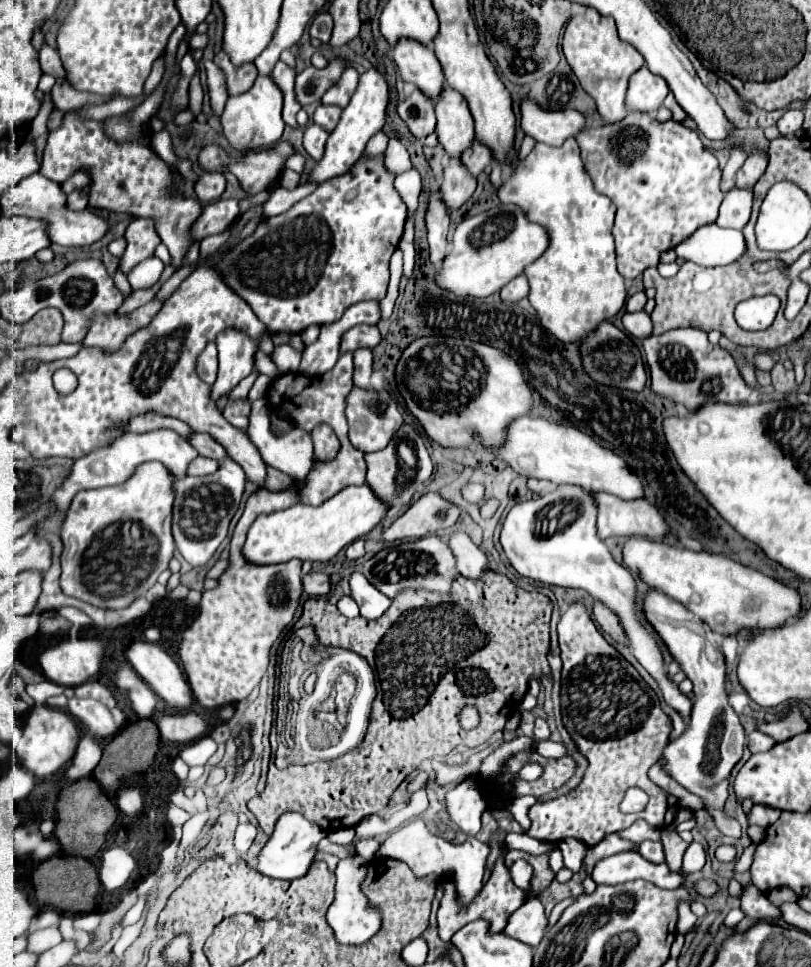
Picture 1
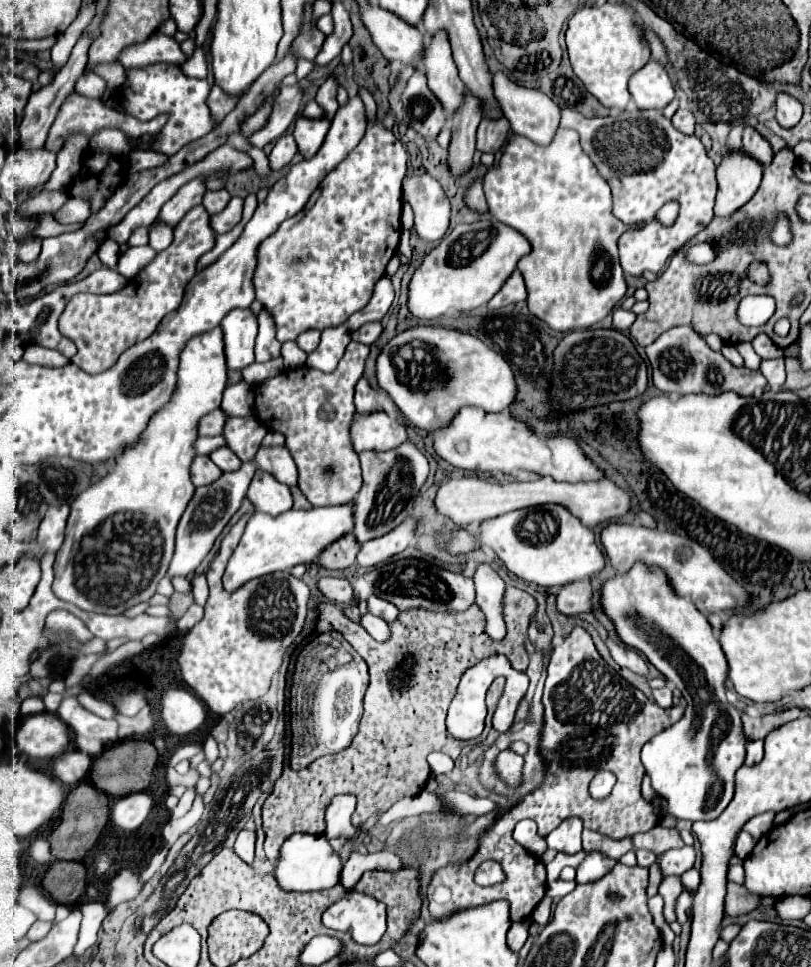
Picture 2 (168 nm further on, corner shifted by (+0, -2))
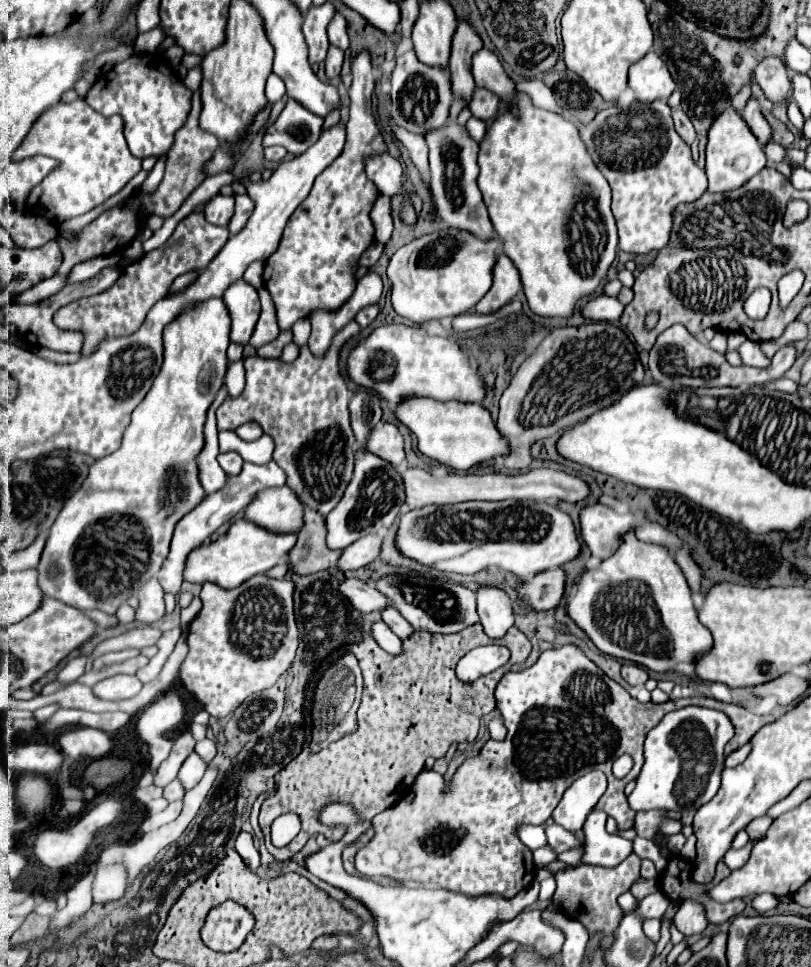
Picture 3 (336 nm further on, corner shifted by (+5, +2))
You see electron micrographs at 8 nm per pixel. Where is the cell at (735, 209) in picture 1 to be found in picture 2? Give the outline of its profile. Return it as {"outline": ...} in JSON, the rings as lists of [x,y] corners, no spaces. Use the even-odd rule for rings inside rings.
{"outline":[[[723,149],[723,161],[717,167],[717,215],[729,215],[745,205],[759,189],[763,165],[743,149]]]}

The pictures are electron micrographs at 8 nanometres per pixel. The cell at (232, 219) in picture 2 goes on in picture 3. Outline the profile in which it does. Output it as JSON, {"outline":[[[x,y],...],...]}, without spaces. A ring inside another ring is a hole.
{"outline":[[[234,195],[236,199],[236,205],[234,205],[234,215],[232,215],[232,221],[228,221],[228,231],[230,235],[236,235],[248,221],[248,217],[252,215],[254,211],[254,205],[250,201],[248,195]]]}

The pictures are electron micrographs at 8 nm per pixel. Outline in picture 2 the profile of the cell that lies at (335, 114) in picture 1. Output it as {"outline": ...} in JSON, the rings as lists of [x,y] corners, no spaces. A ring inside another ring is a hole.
{"outline":[[[329,77],[321,87],[319,87],[319,91],[317,91],[317,103],[325,109],[325,117],[327,119],[331,119],[335,113],[337,113],[337,109],[339,109],[339,105],[337,105],[337,87],[339,87],[339,81],[337,81],[337,77]]]}

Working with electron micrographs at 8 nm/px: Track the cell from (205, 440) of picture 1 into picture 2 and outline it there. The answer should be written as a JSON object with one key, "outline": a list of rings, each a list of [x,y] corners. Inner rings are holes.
{"outline":[[[221,447],[221,449],[213,451],[209,457],[211,457],[211,459],[215,461],[215,465],[217,465],[219,469],[223,469],[225,473],[227,473],[227,471],[237,471],[237,469],[241,467],[241,459],[239,459],[229,447]]]}

